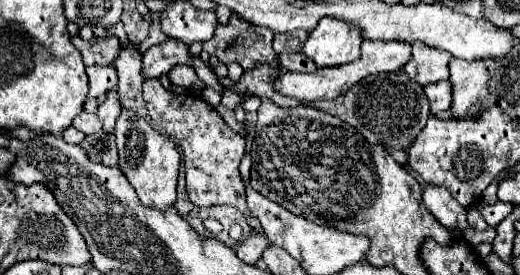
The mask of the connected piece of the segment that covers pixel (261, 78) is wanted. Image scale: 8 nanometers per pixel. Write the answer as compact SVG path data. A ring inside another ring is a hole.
M261 64L253 70L247 70L241 80L237 84L233 84L229 78L223 78L221 84L225 88L231 88L235 92L249 92L253 96L259 96L259 98L269 98L273 100L275 104L283 106L283 108L291 108L291 106L297 106L299 102L293 100L293 98L287 98L287 96L279 96L275 90L273 90L273 80L275 76L279 74L279 70L267 66L267 64Z

